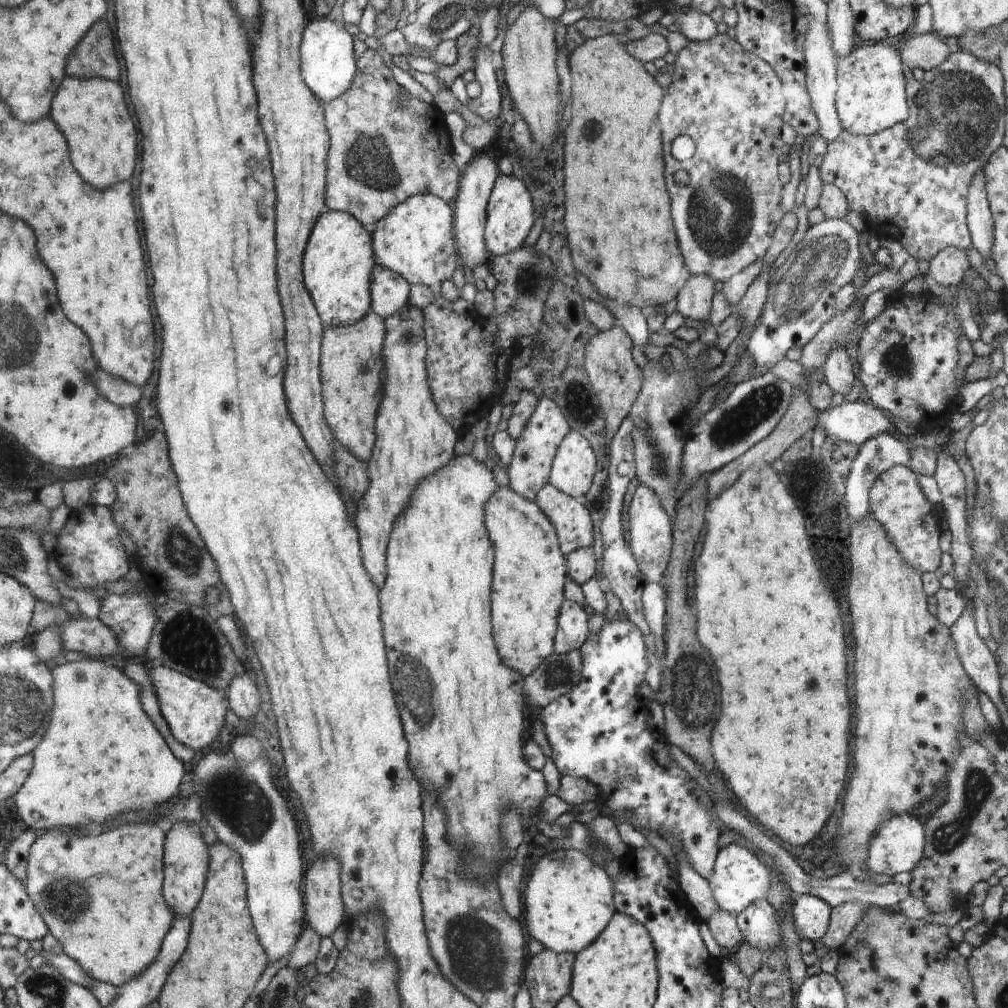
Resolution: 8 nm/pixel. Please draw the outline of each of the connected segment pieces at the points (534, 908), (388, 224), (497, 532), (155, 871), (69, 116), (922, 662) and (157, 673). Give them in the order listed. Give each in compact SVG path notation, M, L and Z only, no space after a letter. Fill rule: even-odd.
M554 849L540 857L532 866L530 880L524 884L522 901L524 920L532 939L542 943L546 949L558 953L574 953L590 946L606 928L616 912L616 887L608 873L594 864L586 854L577 850Z
M431 194L413 195L393 209L386 217L378 222L372 233L374 250L378 262L402 275L408 284L426 284L430 288L437 288L444 280L450 280L454 270L458 268L458 252L452 236L452 208L444 199Z
M499 486L486 506L485 516L485 525L490 526L489 537L494 538L494 550L498 550L498 570L494 570L494 638L498 638L498 650L506 658L505 665L527 677L554 653L558 610L564 604L566 560L558 548L554 525L545 512L535 501L525 499L508 486Z
M134 822L133 824L125 824L114 830L106 831L106 834L94 836L87 833L87 836L76 836L69 832L59 833L56 831L48 831L40 833L38 840L31 848L31 857L29 860L29 877L26 883L27 889L31 894L33 901L44 915L46 922L49 924L51 933L60 940L65 952L74 960L77 960L88 972L91 977L110 984L122 987L126 986L134 979L140 978L153 964L157 961L158 955L162 952L166 937L169 936L173 929L174 912L168 906L166 898L164 898L164 882L165 882L165 848L168 842L168 828L153 823Z
M67 76L54 100L52 118L66 130L66 138L70 138L74 150L74 164L86 182L96 188L108 188L134 176L140 158L140 134L120 82Z
M870 514L864 516L859 521L855 521L855 526L850 531L850 540L852 546L850 546L850 554L852 558L851 566L851 579L849 582L848 598L850 603L850 614L852 616L852 628L854 628L854 638L856 638L856 654L854 654L854 666L856 666L856 676L854 676L854 690L856 690L856 742L854 742L854 752L856 752L856 768L854 768L854 776L850 780L850 786L848 786L848 794L846 794L846 802L844 802L844 816L840 818L840 826L842 826L842 834L840 834L840 842L836 846L838 857L836 857L830 866L849 866L853 863L860 863L862 870L862 876L868 878L872 875L868 868L868 850L870 842L878 834L881 826L884 822L888 821L889 818L896 817L900 813L910 813L912 808L924 800L928 799L928 796L932 796L932 792L936 790L936 786L942 782L944 776L948 776L950 768L954 766L958 754L961 750L961 734L964 733L964 725L962 718L963 709L963 694L968 687L974 687L972 678L966 672L960 656L956 652L956 643L952 640L949 626L942 624L939 620L936 620L928 608L926 608L926 594L922 590L922 580L920 580L920 574L916 572L916 568L906 562L905 557L897 549L897 546L893 543L893 540L889 538L888 531L885 526L882 526L881 522L877 519L872 518Z
M166 665L152 667L151 674L153 684L160 696L162 712L169 720L174 736L180 742L196 750L204 750L204 748L212 746L220 738L224 724L226 724L226 714L230 708L226 693L220 692L202 679L192 678L190 675Z

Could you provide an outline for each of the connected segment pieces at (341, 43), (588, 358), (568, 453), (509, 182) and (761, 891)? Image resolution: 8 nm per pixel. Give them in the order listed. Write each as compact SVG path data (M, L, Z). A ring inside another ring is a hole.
M316 17L306 26L304 40L301 44L302 74L310 90L323 100L332 102L349 90L352 78L357 74L357 62L352 48L354 38L346 32L340 21L327 17Z
M620 326L597 332L585 346L585 366L600 397L602 410L605 411L605 430L610 442L621 422L630 414L645 381L644 372L632 358L632 347L630 335Z
M570 429L558 445L552 463L550 485L577 499L589 492L596 472L596 455L588 441L585 435Z
M518 174L502 175L496 179L487 208L487 222L484 227L486 248L491 256L502 256L521 248L526 240L532 224L534 224L534 206L532 198L524 186L523 180L518 180Z
M730 843L720 849L707 881L719 908L731 915L737 915L754 902L766 900L770 896L772 870L746 846Z

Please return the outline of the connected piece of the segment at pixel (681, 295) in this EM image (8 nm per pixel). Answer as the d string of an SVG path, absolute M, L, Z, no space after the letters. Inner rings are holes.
M690 275L687 284L677 294L677 311L686 319L708 320L708 315L713 303L715 280L706 275Z

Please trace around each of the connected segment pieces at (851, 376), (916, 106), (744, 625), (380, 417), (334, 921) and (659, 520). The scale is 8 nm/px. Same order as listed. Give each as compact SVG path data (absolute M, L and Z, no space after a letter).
M832 348L823 365L828 386L838 394L848 394L857 376L849 352L846 348Z
M954 49L944 62L941 62L936 68L924 72L922 80L916 80L912 77L906 85L906 94L909 117L904 122L899 122L875 135L855 135L850 131L843 130L838 138L827 144L826 151L822 155L822 164L818 169L821 184L823 186L825 184L836 185L842 190L848 198L849 206L868 222L871 232L880 233L883 237L900 242L900 246L906 248L908 254L911 254L917 261L929 261L946 247L958 247L962 250L970 248L971 234L968 234L969 226L966 226L966 199L968 199L970 183L974 177L977 177L978 171L985 169L986 162L990 160L994 151L998 150L1000 146L1005 146L1007 129L1005 74L997 64L979 59L968 51Z
M766 463L754 465L752 468L745 470L740 478L730 487L727 488L722 494L719 494L712 502L708 502L707 507L705 508L706 521L708 526L706 526L706 540L704 540L704 546L702 548L702 553L695 563L695 588L694 588L694 600L693 603L694 610L697 615L697 635L700 639L702 646L706 646L706 650L709 650L709 653L712 654L714 662L718 662L718 668L716 668L716 676L722 674L722 684L720 684L720 714L722 714L722 722L720 716L714 718L716 724L718 724L718 730L713 730L712 734L712 751L713 757L716 759L717 770L720 772L722 778L726 780L728 784L728 791L730 795L735 796L735 798L740 800L740 803L744 808L768 830L772 830L778 838L784 840L784 842L789 842L794 846L804 846L808 844L826 824L826 820L830 818L830 814L834 812L836 808L836 802L838 802L838 796L840 792L844 790L844 784L846 784L846 772L848 772L848 726L850 726L850 700L848 700L848 680L846 680L846 642L844 642L844 628L842 628L842 618L838 614L838 606L836 602L828 596L826 592L826 586L822 584L820 580L820 574L818 574L818 568L814 566L812 562L812 554L810 554L810 540L806 536L806 526L804 526L804 516L802 512L798 510L796 512L796 504L792 500L792 496L788 494L788 490L784 488L784 484L780 482L778 474L772 470L772 466Z
M402 307L394 314L384 319L387 336L382 350L384 362L383 399L381 400L375 420L375 445L372 456L368 460L369 488L360 501L356 503L357 511L353 521L357 526L360 536L361 557L364 559L365 569L369 577L380 588L385 584L386 578L386 551L389 536L398 515L405 512L410 495L419 480L430 476L444 468L452 461L454 444L458 440L453 425L440 413L434 402L432 391L429 387L426 355L427 344L425 341L423 310L413 308L413 313L404 311Z
M324 855L306 870L306 918L321 937L330 936L343 923L344 906L341 899L340 862Z
M645 484L639 485L634 492L628 514L629 547L637 562L637 567L645 582L659 583L668 570L669 561L672 560L673 525L664 509L664 504L658 498L657 491L653 491Z

